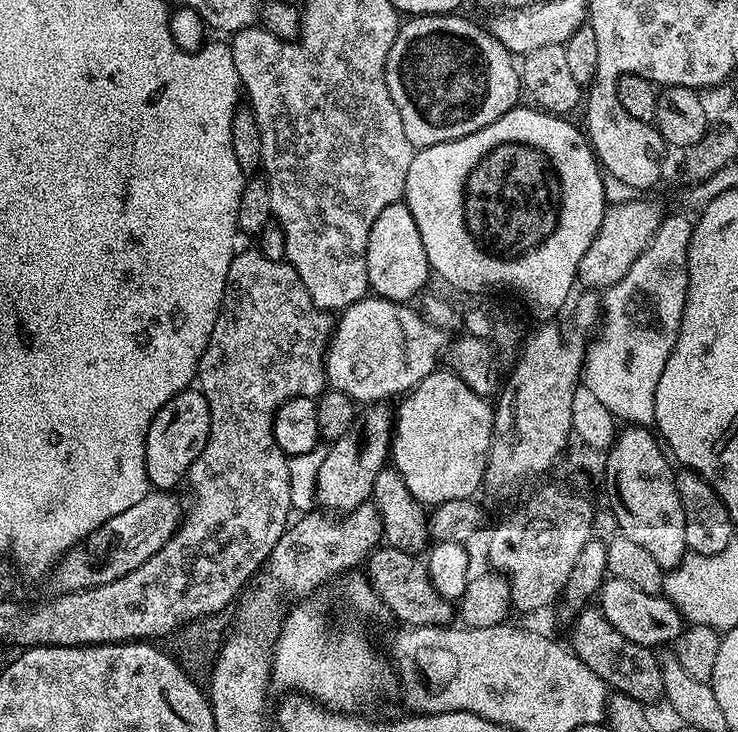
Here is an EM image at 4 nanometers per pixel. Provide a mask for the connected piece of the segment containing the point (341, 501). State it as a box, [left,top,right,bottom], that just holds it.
[315,402,394,514]

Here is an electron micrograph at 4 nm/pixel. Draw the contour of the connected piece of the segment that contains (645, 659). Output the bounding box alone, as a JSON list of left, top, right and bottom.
[571,606,664,706]

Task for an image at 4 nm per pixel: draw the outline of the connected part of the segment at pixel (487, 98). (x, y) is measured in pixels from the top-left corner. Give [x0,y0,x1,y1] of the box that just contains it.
[386,15,521,150]

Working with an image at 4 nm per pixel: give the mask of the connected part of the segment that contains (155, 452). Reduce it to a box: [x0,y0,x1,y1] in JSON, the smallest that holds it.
[144,386,210,490]

